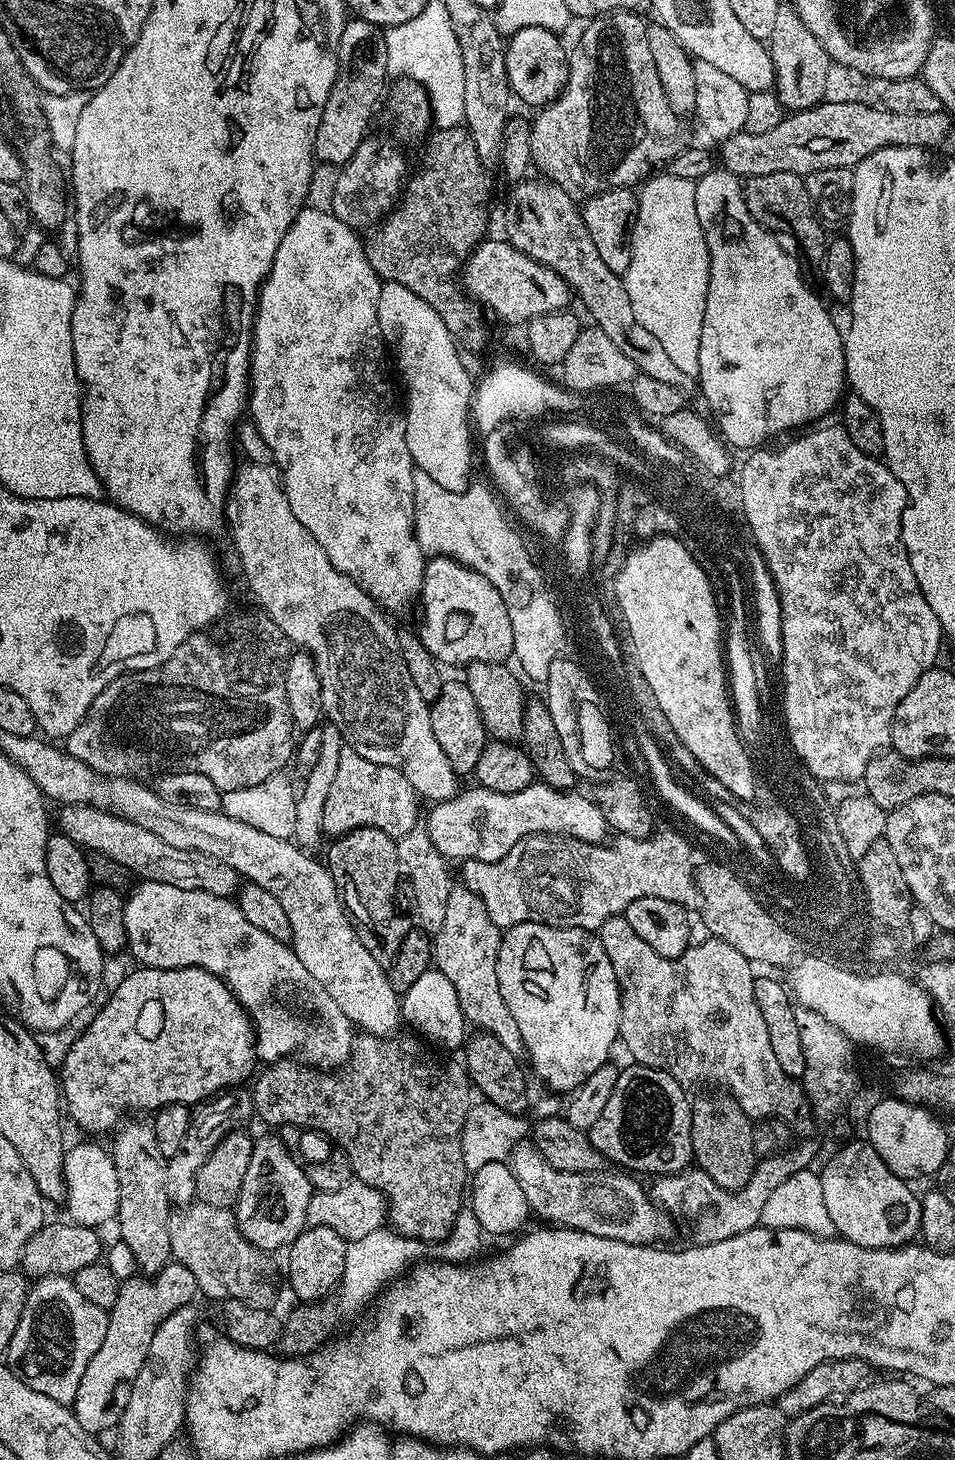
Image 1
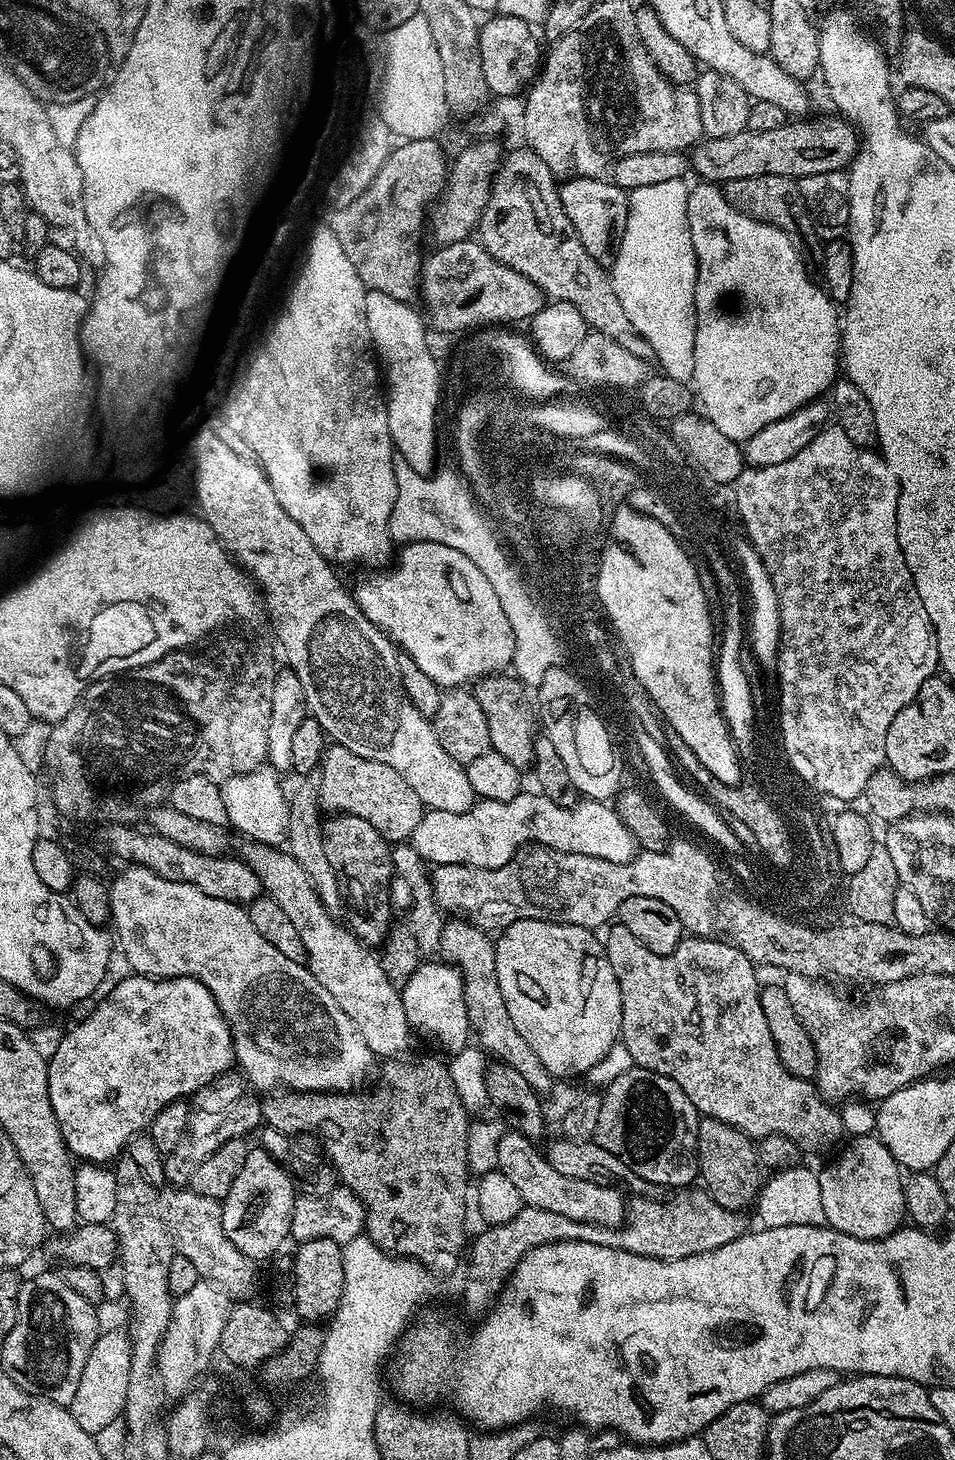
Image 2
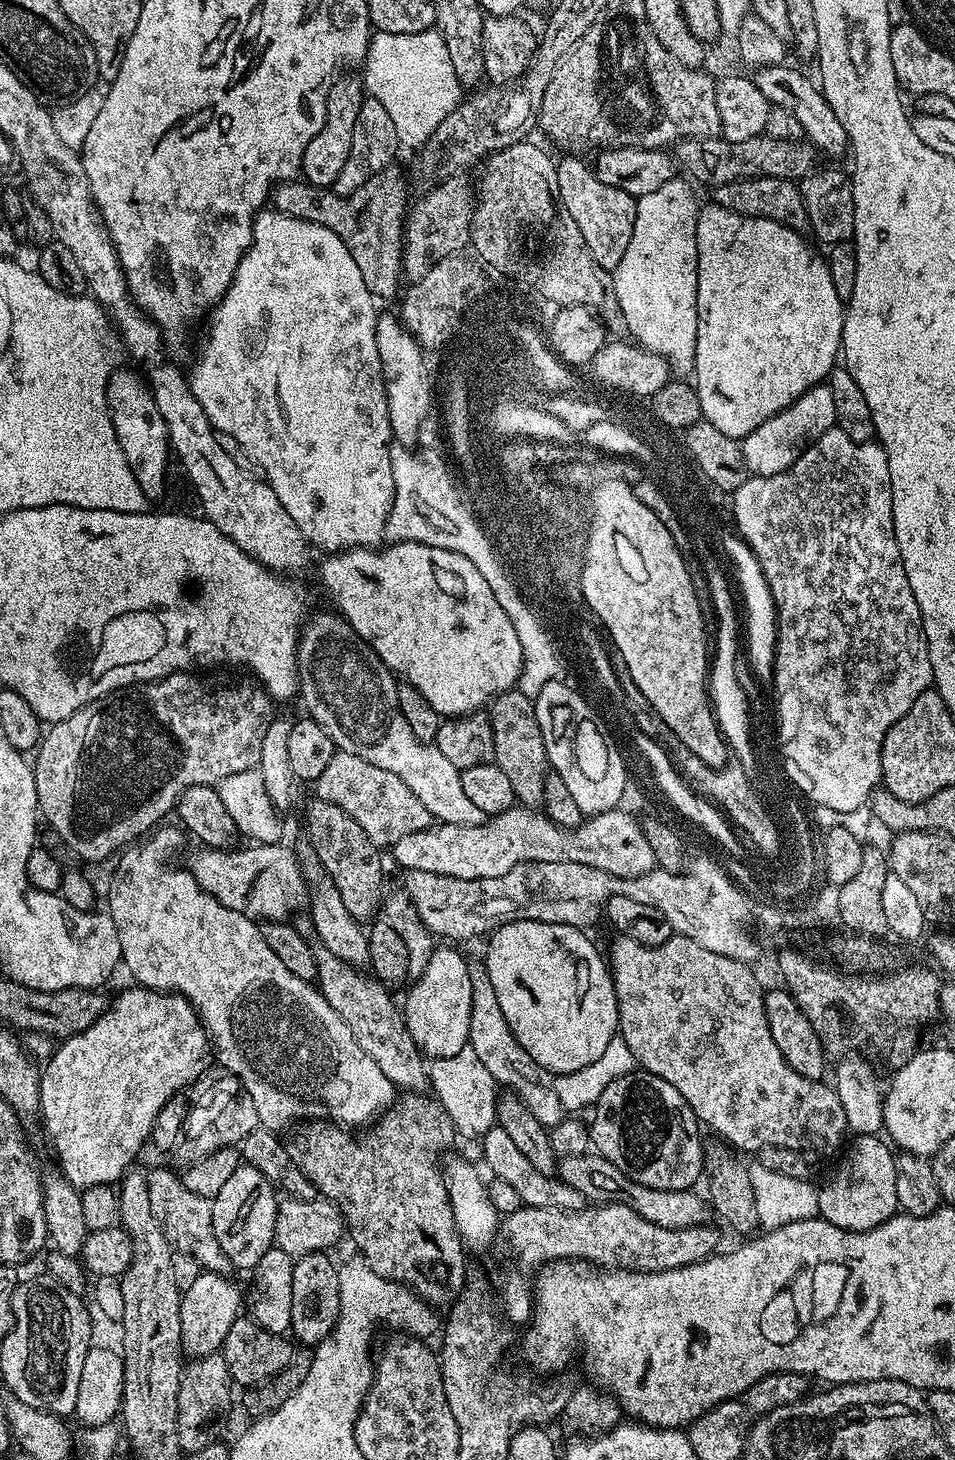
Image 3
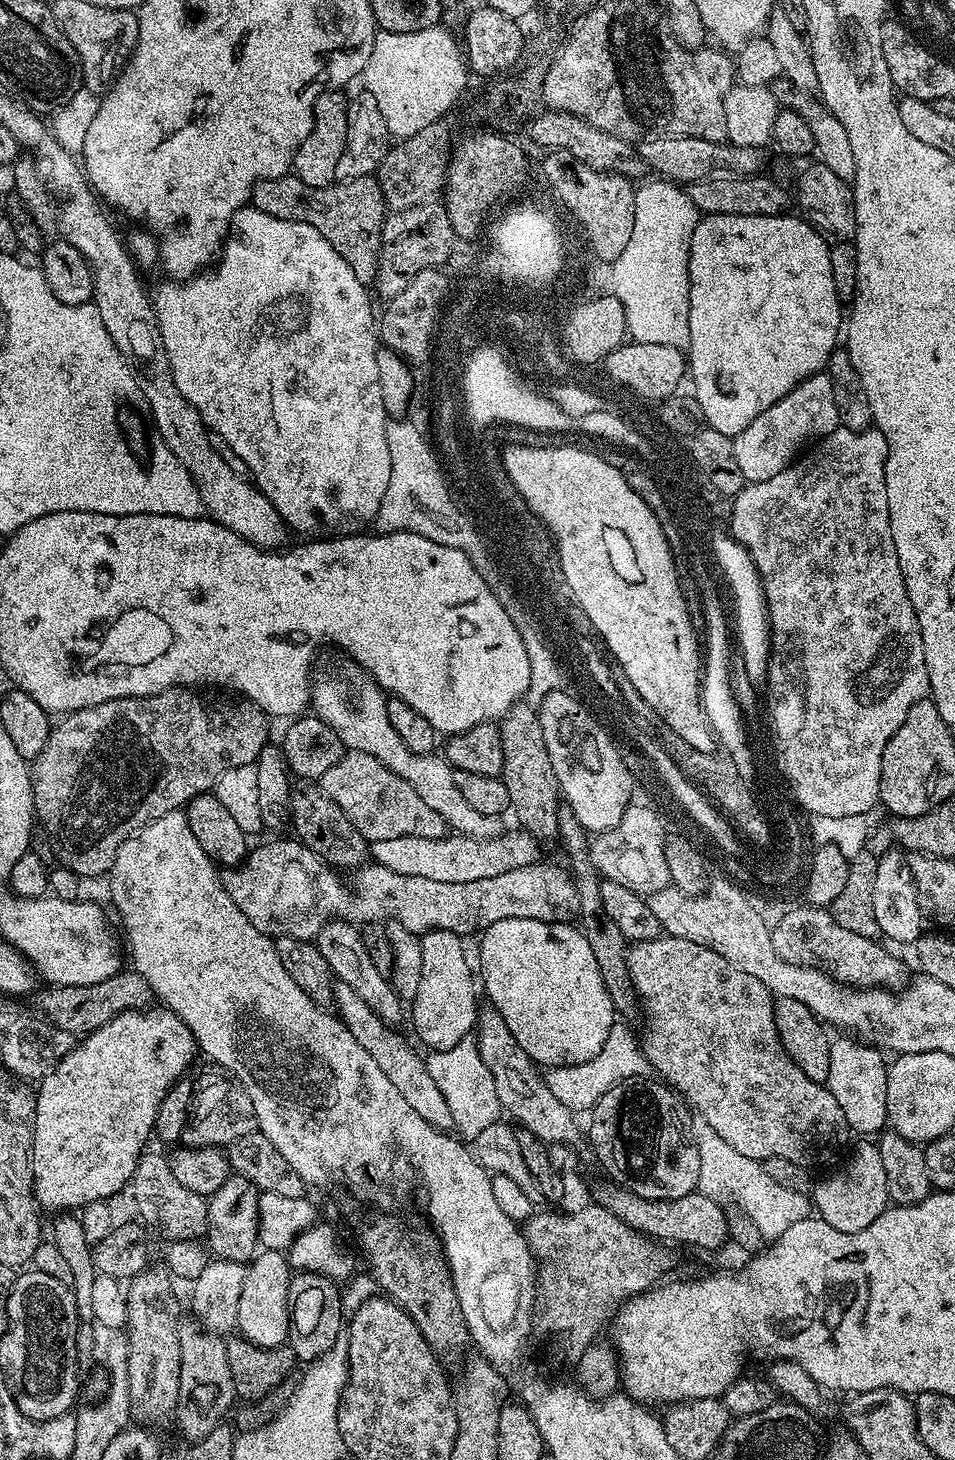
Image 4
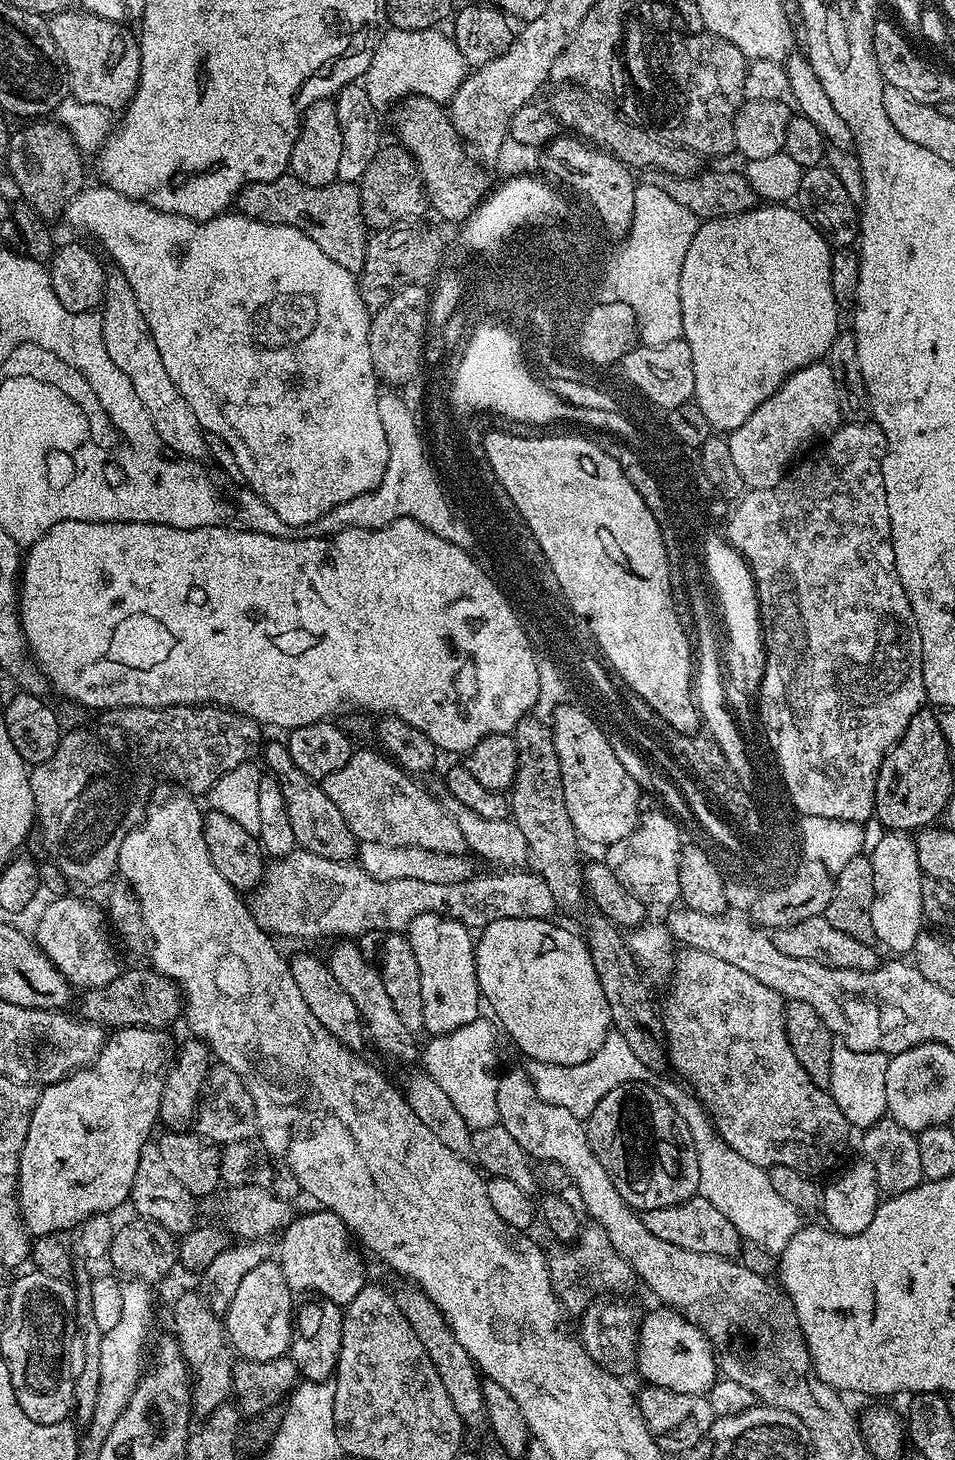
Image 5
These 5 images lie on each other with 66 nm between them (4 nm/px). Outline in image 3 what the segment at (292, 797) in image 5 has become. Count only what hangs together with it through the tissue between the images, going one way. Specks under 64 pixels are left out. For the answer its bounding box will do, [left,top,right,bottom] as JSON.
[304,798,384,921]

